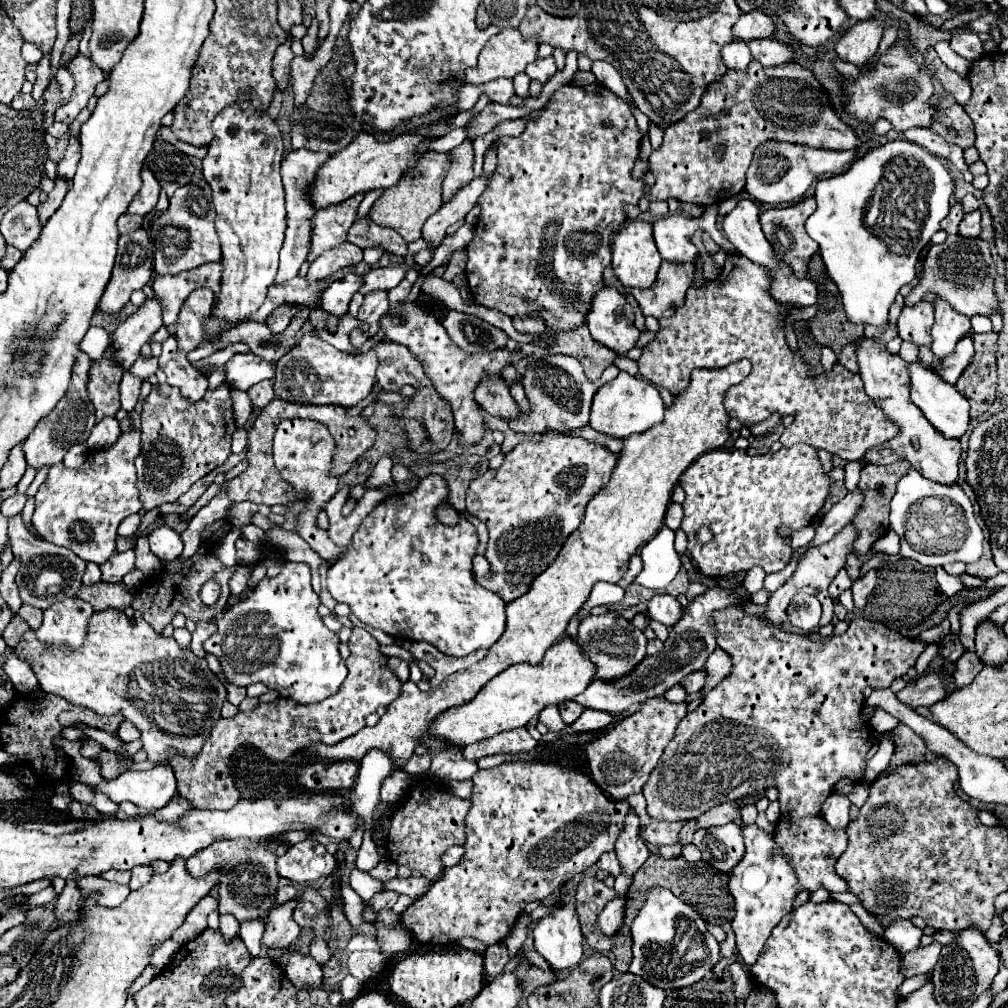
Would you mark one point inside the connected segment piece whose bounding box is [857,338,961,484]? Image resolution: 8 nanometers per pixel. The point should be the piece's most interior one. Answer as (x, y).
(885, 376)

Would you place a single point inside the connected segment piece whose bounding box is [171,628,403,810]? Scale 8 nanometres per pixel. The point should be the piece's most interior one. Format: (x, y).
(278, 729)

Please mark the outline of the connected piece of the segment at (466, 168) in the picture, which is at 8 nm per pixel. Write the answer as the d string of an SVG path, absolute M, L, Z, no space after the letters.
M463 140L457 148L447 152L449 156L449 170L443 180L443 198L451 196L455 188L461 188L467 180L473 178L473 140Z

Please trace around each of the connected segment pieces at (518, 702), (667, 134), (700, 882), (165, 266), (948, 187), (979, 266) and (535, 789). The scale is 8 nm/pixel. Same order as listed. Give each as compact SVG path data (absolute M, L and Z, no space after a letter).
M565 636L559 644L553 644L537 666L517 664L503 670L495 680L481 688L479 696L463 708L451 708L439 716L437 724L431 726L431 734L449 740L455 746L475 744L491 738L499 732L525 726L531 718L537 718L549 704L559 704L581 694L595 676L595 664L583 652L573 636Z
M751 60L751 66L745 72L727 70L721 80L715 80L705 90L701 104L693 112L665 128L661 146L649 156L649 170L655 176L649 200L655 202L675 198L679 202L691 202L699 206L719 204L721 198L727 200L743 190L745 172L753 160L755 148L769 140L805 144L823 150L851 150L857 146L859 136L849 124L839 118L837 110L829 102L829 94L811 70L803 68L797 62L785 62L781 66L765 68L757 60Z
M651 854L645 860L645 864L635 872L633 882L629 886L629 892L625 894L625 920L623 920L623 926L619 928L617 936L613 938L613 950L611 950L615 954L615 968L619 972L627 972L629 970L629 962L631 962L631 934L629 934L629 926L631 926L631 920L635 918L635 912L643 906L643 900L645 900L645 894L647 894L649 888L665 886L671 892L675 892L675 896L679 896L681 900L685 900L687 904L695 906L695 910L705 918L705 922L721 924L723 920L733 920L733 916L735 916L735 912L733 912L733 896L729 894L727 880L729 880L727 874L711 868L703 860L697 862L697 864L691 864L683 856L665 860L665 858L659 858L659 856Z
M205 180L191 182L179 188L169 198L169 210L165 210L151 226L151 242L155 246L155 272L175 274L181 270L197 268L205 262L215 262L221 258L221 244L215 230L215 206L211 198L211 188Z
M891 140L855 160L851 170L819 180L815 186L817 210L807 218L805 230L819 244L821 258L831 280L843 298L845 314L851 324L887 328L887 314L895 302L899 288L915 278L919 252L939 230L939 222L949 214L953 194L953 178L943 162L923 146L909 140Z
M949 234L943 244L933 244L929 248L919 284L905 298L905 306L921 302L921 298L927 292L935 292L965 316L975 316L975 314L989 316L993 310L999 308L995 290L993 290L995 278L997 278L997 266L991 254L991 242L979 236L965 238L961 234Z
M507 762L507 764L501 764L497 768L491 768L491 770L479 770L475 776L473 776L473 796L471 796L471 814L467 814L465 818L465 844L463 844L463 858L459 860L459 864L451 866L451 868L445 868L443 874L429 886L429 890L419 896L405 912L397 914L393 912L391 908L383 908L379 910L379 924L385 926L385 928L395 928L397 924L401 924L413 938L419 946L449 946L449 948L457 948L457 942L461 938L475 938L479 942L483 942L485 946L493 946L497 942L503 942L509 934L511 934L511 928L515 926L519 914L523 912L523 908L533 902L533 900L543 900L545 896L553 894L553 892L559 892L561 886L571 880L575 874L579 872L585 872L589 866L593 866L599 856L603 852L611 852L613 846L615 846L615 840L623 828L623 816L627 814L627 808L629 804L625 800L611 800L607 798L601 788L597 784L593 784L591 778L587 776L567 776L567 772L559 772L559 768L555 768L555 764L547 764L547 762Z

